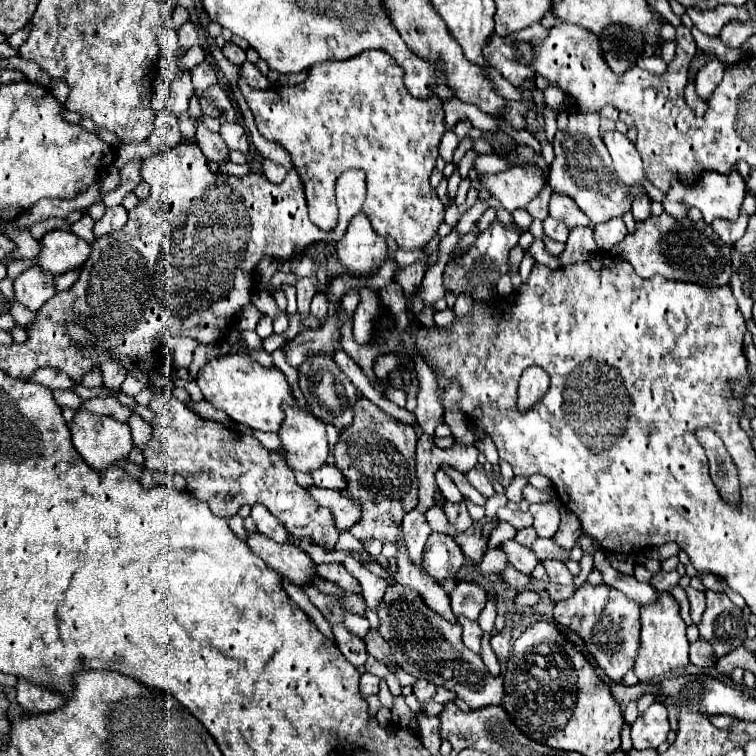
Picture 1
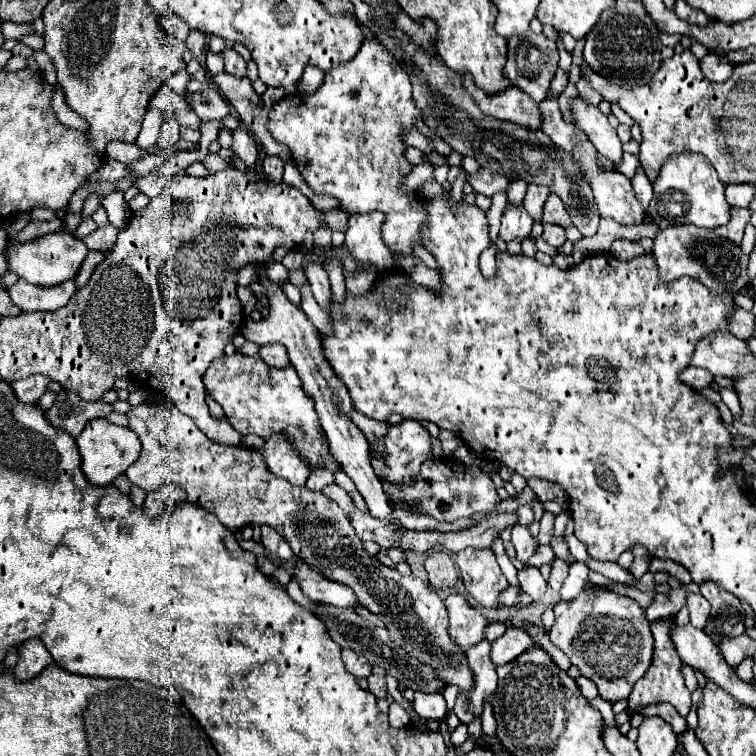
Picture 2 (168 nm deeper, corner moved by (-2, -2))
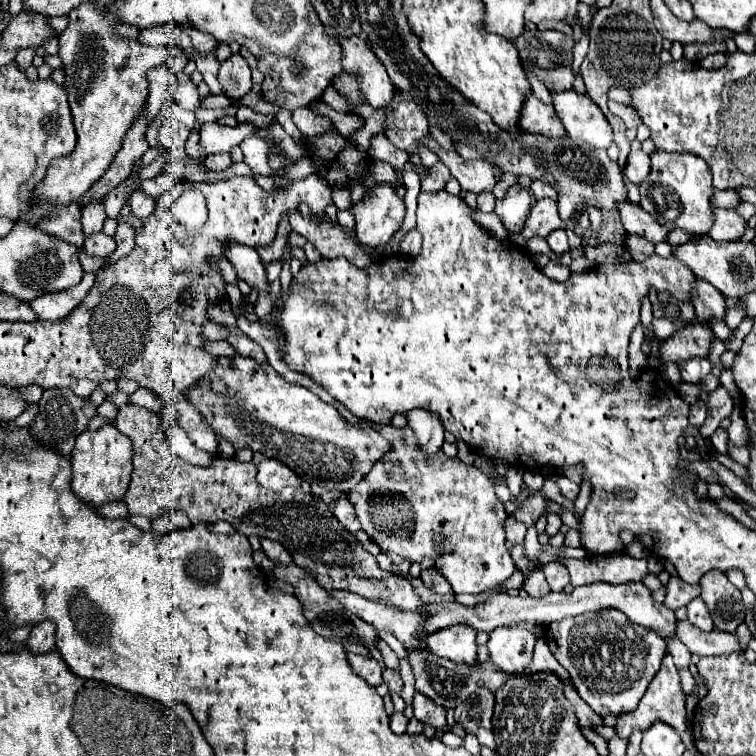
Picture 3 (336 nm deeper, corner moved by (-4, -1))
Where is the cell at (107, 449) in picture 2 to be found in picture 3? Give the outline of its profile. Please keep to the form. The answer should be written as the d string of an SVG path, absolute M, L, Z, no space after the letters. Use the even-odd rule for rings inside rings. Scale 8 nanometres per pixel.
M108 423L96 431L82 431L82 435L76 437L70 459L74 473L72 489L84 503L100 507L106 501L116 501L124 497L132 475L132 439L120 435L116 425Z

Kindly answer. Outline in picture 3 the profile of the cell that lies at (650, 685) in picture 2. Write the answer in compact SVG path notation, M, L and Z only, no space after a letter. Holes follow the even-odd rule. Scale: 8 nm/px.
M668 653L668 655L664 657L664 663L662 663L660 671L656 673L656 679L652 679L652 683L648 685L648 691L646 691L644 697L640 699L636 711L618 717L618 721L616 721L618 735L622 735L622 737L624 737L624 735L630 735L636 727L644 731L644 729L650 727L654 721L664 721L664 723L672 725L678 733L682 733L682 731L686 729L686 709L684 709L684 705L686 705L686 695L684 695L684 691L682 691L680 673L678 673L678 669L676 669L674 663L672 663L672 655Z

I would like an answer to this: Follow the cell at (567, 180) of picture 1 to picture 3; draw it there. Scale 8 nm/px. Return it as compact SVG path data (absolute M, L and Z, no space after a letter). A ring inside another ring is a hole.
M620 201L620 203L616 203L616 209L620 211L620 221L622 221L626 233L644 235L650 243L666 241L668 229L662 227L648 211L644 211L642 205L636 205L630 201Z

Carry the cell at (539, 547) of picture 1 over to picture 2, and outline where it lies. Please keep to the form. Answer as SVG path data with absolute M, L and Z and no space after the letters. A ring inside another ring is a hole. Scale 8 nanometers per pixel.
M516 524L516 526L512 528L512 544L514 544L514 548L516 548L516 556L518 556L520 562L526 562L526 560L534 554L534 550L536 550L534 540L532 540L528 528L524 528L524 526L520 526L520 524Z

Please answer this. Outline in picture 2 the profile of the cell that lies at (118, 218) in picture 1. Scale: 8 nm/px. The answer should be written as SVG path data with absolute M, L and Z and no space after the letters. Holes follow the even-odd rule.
M106 224L104 228L96 228L92 234L88 234L82 242L88 246L88 250L108 252L114 246L116 236L118 236L118 230L112 224Z

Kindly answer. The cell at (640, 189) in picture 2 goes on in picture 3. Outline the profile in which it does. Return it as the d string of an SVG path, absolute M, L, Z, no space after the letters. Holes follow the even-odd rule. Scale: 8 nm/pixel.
M636 151L628 155L626 161L626 169L624 169L624 177L636 185L640 185L642 181L648 179L652 167L650 167L650 155L646 155L644 151Z

